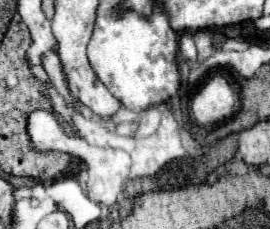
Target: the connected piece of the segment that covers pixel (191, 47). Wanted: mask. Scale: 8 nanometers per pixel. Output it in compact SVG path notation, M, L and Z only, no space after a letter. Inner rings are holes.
M182 33L182 35L180 35L178 49L180 49L180 55L182 55L186 61L190 61L190 63L196 61L196 45L194 45L194 39L192 39L190 33Z

